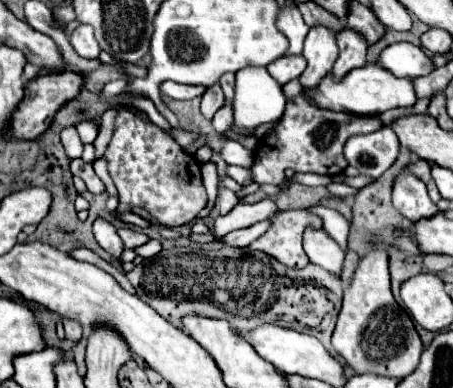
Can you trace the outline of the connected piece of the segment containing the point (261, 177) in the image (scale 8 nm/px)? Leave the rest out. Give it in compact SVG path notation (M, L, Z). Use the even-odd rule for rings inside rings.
M303 96L293 98L285 106L285 114L277 130L259 140L255 152L255 164L251 166L253 180L259 184L283 184L285 168L297 172L315 172L315 174L341 174L347 168L343 156L343 144L349 136L367 134L379 130L383 124L379 116L359 116L347 112L331 112L309 104Z

